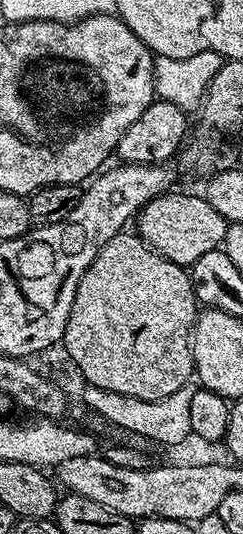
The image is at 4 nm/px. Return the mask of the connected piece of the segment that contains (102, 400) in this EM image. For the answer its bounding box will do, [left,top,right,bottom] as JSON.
[84,384,196,445]

